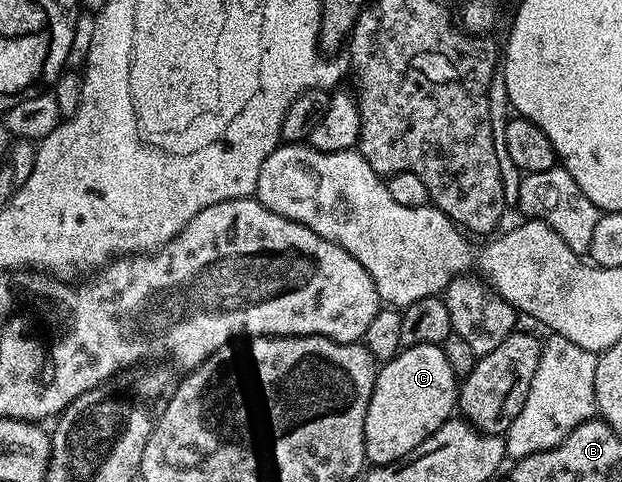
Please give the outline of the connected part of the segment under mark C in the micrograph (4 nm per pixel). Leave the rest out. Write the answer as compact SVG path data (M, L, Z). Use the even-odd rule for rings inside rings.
M439 345L403 348L397 356L385 361L377 369L364 422L367 461L374 466L391 464L416 450L424 438L455 415L459 387L459 377L448 366L448 358L444 358L444 350Z

